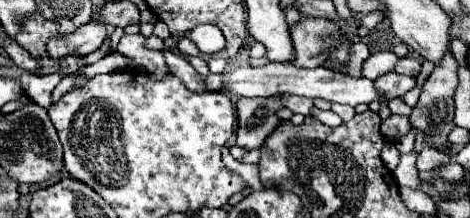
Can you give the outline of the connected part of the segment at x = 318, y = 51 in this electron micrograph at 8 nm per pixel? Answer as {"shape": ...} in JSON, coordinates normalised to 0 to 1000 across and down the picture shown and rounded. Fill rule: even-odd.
{"shape":[[[651,73],[643,83],[643,101],[621,119],[617,165],[630,248],[630,266],[617,294],[643,312],[677,312],[694,275],[706,193],[715,193],[711,165],[719,174],[728,165],[728,147],[702,92]]]}

